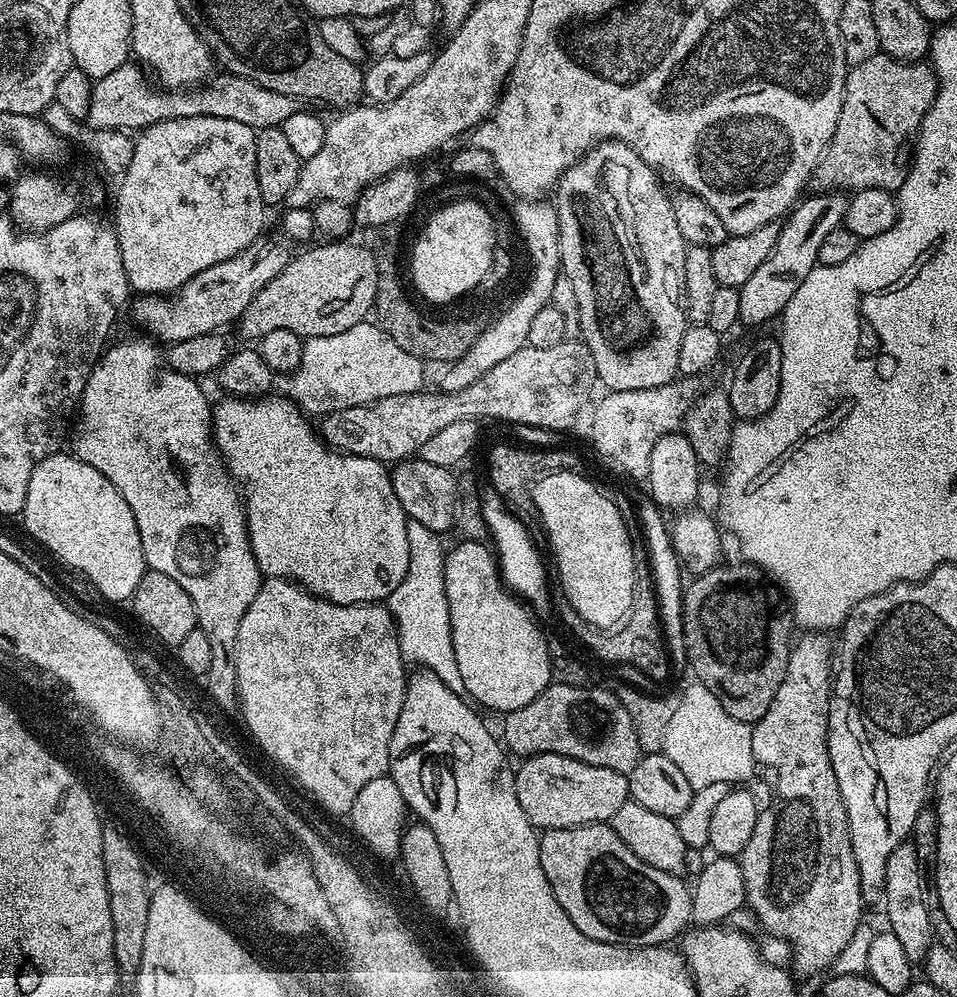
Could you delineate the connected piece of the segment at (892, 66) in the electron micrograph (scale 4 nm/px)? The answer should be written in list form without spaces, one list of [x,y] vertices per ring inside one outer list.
[[[883,54],[851,65],[847,71],[848,77],[842,80],[844,105],[836,129],[814,169],[817,189],[881,188],[895,193],[908,173],[910,133],[919,129],[921,116],[936,97],[936,73],[927,63],[893,60]]]

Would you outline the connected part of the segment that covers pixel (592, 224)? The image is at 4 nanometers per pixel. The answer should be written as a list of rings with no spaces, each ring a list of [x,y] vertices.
[[[604,138],[593,143],[588,151],[571,164],[560,176],[560,181],[554,189],[554,203],[556,205],[556,217],[558,218],[558,230],[560,231],[560,262],[562,276],[574,286],[574,294],[578,298],[578,310],[580,311],[580,330],[582,339],[587,344],[592,360],[596,363],[597,377],[605,380],[611,391],[622,390],[650,390],[662,388],[666,384],[673,383],[679,373],[679,351],[682,345],[683,334],[689,328],[690,321],[686,315],[684,299],[684,279],[686,278],[686,250],[688,244],[682,238],[682,230],[678,230],[678,222],[674,218],[672,209],[672,196],[664,193],[660,185],[661,177],[657,169],[651,168],[636,149],[615,138]]]

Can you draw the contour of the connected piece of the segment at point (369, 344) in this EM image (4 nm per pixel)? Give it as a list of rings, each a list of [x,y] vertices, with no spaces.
[[[363,320],[342,334],[313,336],[305,341],[301,367],[309,374],[314,400],[323,410],[340,411],[382,397],[429,391],[442,384],[446,362],[416,357],[401,350],[387,331],[369,322]]]

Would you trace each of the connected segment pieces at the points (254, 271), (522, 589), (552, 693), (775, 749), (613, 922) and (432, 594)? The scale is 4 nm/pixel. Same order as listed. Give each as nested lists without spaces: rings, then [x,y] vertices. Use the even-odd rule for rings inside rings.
[[[268,244],[259,252],[253,246],[231,256],[229,260],[214,262],[198,274],[194,274],[185,284],[181,284],[171,294],[140,294],[132,304],[132,316],[145,328],[149,337],[168,344],[180,344],[183,340],[195,341],[197,336],[207,332],[224,330],[227,324],[239,321],[246,306],[270,282],[270,278],[282,271],[292,259],[293,249],[284,244]],[[160,339],[160,340],[159,340]]]
[[[497,494],[489,495],[483,497],[482,511],[491,539],[496,539],[494,552],[498,557],[502,579],[521,601],[527,602],[537,613],[544,612],[548,608],[548,580],[544,577],[544,564],[540,561],[527,530],[524,529],[525,521],[505,503],[503,497]]]
[[[555,682],[549,684],[533,700],[526,702],[526,706],[503,717],[503,743],[509,749],[512,747],[520,758],[538,754],[562,754],[590,766],[602,766],[606,770],[618,770],[625,774],[632,772],[642,753],[630,714],[626,714],[624,708],[617,707],[616,720],[599,716],[592,709],[586,693],[584,688]]]
[[[804,634],[801,640],[799,637],[793,643],[792,652],[788,656],[788,675],[778,686],[778,694],[774,694],[774,702],[770,702],[770,710],[766,710],[766,714],[762,714],[762,718],[756,724],[751,725],[753,758],[759,775],[764,775],[764,784],[768,787],[768,805],[765,808],[763,805],[757,811],[754,834],[750,834],[750,842],[746,842],[744,851],[738,857],[742,878],[744,879],[744,888],[747,892],[747,907],[752,907],[753,914],[760,919],[761,926],[770,935],[777,936],[778,939],[785,940],[786,943],[793,944],[796,947],[796,964],[798,967],[804,968],[804,972],[808,976],[822,971],[823,968],[831,969],[842,950],[846,949],[846,944],[850,942],[850,938],[854,937],[855,928],[862,923],[860,911],[864,908],[865,896],[860,886],[858,862],[854,858],[854,850],[848,833],[846,806],[840,797],[838,782],[834,778],[834,770],[828,753],[828,702],[832,699],[832,682],[834,679],[834,644],[831,644],[828,639],[829,637],[824,634]]]
[[[607,823],[547,829],[540,836],[540,857],[542,870],[554,890],[554,898],[558,898],[570,922],[574,922],[586,938],[631,949],[655,948],[672,942],[693,923],[693,893],[689,885],[684,885],[685,881],[679,876],[671,876],[669,872],[642,862],[642,858],[638,858],[638,854],[634,854],[634,850],[630,850],[630,846],[626,846]]]
[[[408,521],[410,562],[402,582],[389,594],[386,607],[392,614],[394,632],[400,642],[400,655],[407,661],[421,664],[421,669],[437,676],[450,690],[464,692],[462,673],[458,671],[458,658],[454,658],[454,642],[450,626],[450,606],[446,598],[444,562],[446,548],[440,545],[441,537],[431,532],[422,522]]]

